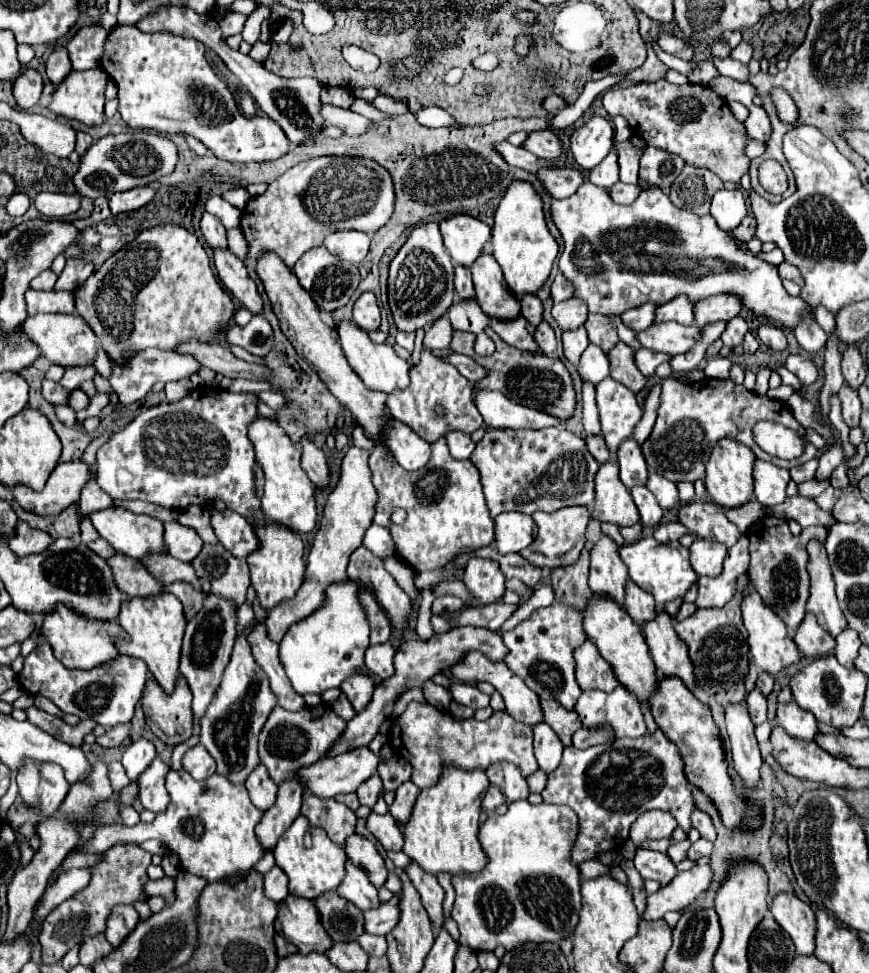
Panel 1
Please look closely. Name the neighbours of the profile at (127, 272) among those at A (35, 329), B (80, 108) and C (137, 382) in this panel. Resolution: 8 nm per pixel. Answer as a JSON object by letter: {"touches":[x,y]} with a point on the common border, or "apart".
{"A":{"touches":[90,327]},"B":"apart","C":{"touches":[144,350]}}

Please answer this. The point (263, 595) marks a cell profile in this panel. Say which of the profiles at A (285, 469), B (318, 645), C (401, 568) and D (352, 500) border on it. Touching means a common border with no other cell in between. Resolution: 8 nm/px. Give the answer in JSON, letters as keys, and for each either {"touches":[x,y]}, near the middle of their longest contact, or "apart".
{"A":{"touches":[285,528]},"B":"apart","C":"apart","D":{"touches":[297,589]}}

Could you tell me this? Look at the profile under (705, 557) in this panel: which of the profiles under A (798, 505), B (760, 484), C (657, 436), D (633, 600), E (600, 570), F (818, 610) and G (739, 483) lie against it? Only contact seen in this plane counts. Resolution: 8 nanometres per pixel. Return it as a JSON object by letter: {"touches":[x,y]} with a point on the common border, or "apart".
{"A":"apart","B":"apart","C":"apart","D":"apart","E":"apart","F":"apart","G":"apart"}

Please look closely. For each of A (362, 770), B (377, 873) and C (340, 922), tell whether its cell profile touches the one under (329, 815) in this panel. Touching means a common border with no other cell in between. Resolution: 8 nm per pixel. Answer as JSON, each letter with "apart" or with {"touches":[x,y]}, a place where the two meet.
{"A":{"touches":[319,795]},"B":{"touches":[348,837]},"C":"apart"}

